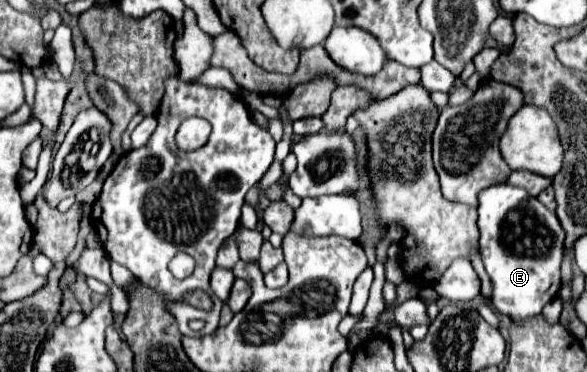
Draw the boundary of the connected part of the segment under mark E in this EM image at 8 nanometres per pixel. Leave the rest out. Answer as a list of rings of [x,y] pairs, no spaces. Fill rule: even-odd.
[[[509,183],[493,185],[481,191],[477,213],[481,259],[493,281],[491,305],[513,321],[539,315],[545,303],[557,297],[561,287],[565,233],[557,215],[535,197],[529,197],[525,189]]]

